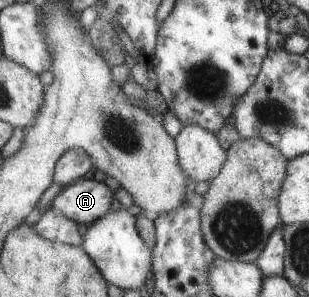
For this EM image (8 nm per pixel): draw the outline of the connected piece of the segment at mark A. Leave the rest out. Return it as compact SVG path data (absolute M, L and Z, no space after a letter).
M79 178L63 187L54 197L52 205L70 220L87 228L111 210L114 194L107 184Z

